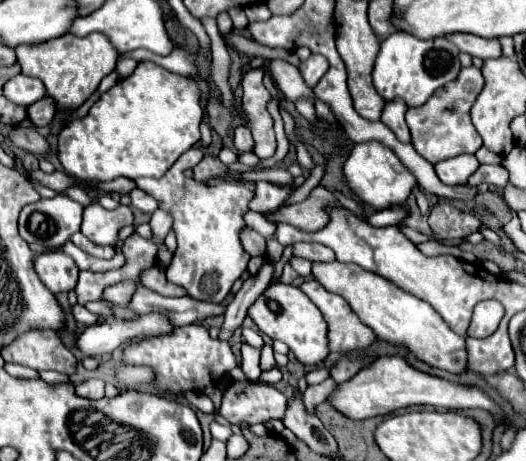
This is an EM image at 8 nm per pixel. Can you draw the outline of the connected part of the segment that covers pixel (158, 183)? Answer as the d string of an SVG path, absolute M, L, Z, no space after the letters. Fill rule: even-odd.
M191 148L187 152L183 152L179 156L179 160L167 170L167 174L163 178L137 178L135 184L137 188L141 188L143 192L151 194L157 202L159 208L169 212L173 216L173 226L171 230L177 236L177 250L173 254L173 260L167 268L167 280L171 280L173 284L183 286L191 298L197 300L205 300L205 302L223 302L225 296L229 294L231 286L235 280L239 280L245 270L247 270L247 262L249 262L249 254L241 244L241 230L247 226L243 216L245 212L249 212L249 202L255 196L253 190L239 186L239 184L227 184L227 182L219 182L219 184L205 184L205 182L197 182L189 176L185 176L185 170L191 170L193 166L197 166L204 157L204 153L199 148Z

